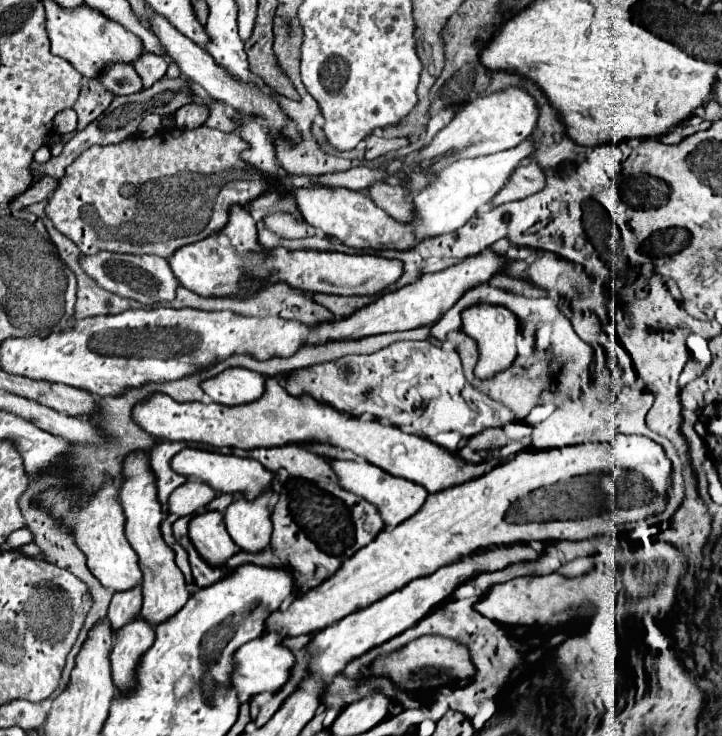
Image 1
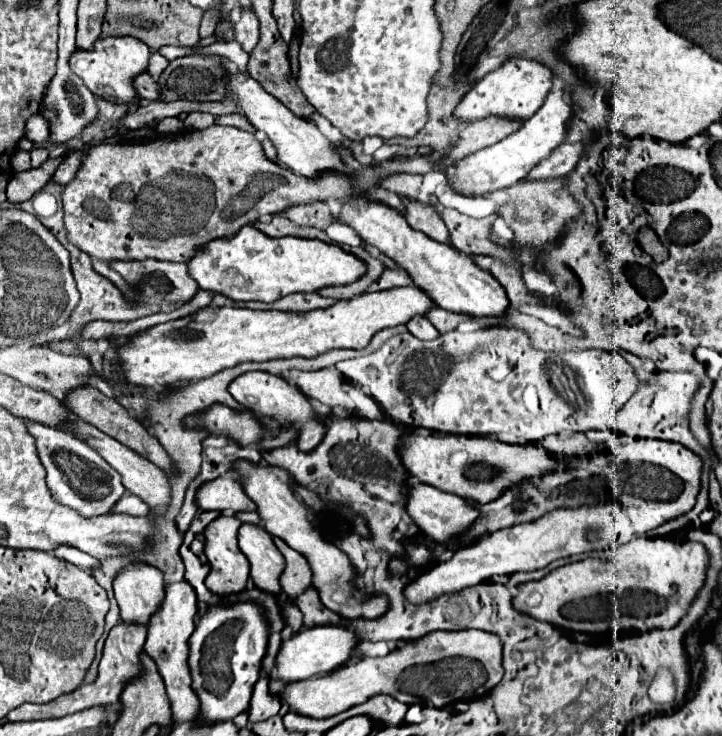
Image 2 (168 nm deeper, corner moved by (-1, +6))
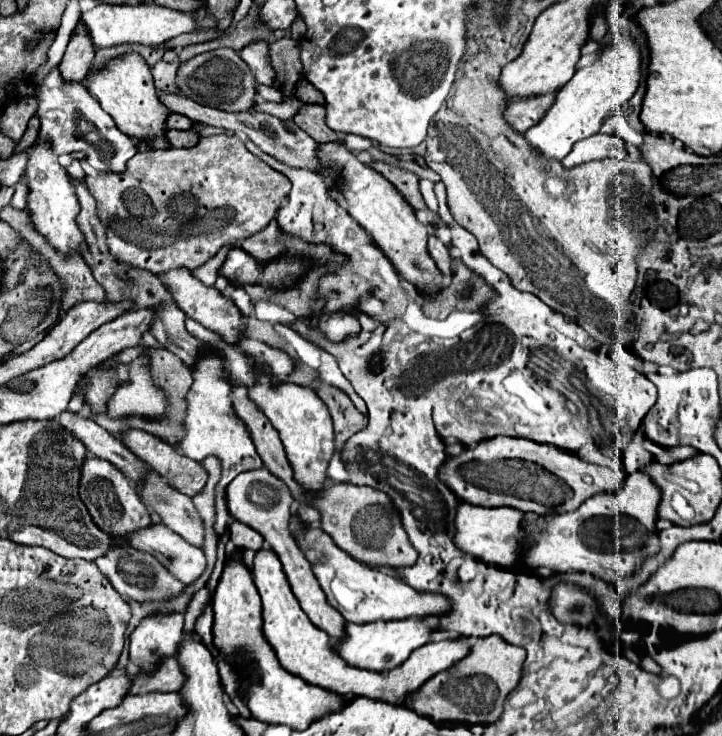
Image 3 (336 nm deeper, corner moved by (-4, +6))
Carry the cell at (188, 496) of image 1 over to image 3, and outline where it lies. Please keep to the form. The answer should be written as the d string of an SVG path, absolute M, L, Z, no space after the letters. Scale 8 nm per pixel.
M258 468L258 470L248 470L248 472L242 472L234 478L234 482L228 486L228 508L230 508L230 514L254 528L258 534L262 534L264 542L272 548L272 552L278 556L278 560L282 562L282 570L288 578L288 584L290 584L290 590L292 594L298 598L300 602L300 608L306 612L306 616L310 618L310 622L314 622L316 628L324 630L328 636L332 636L334 640L340 640L342 638L342 628L346 626L346 622L342 620L340 612L334 610L328 600L326 600L326 594L322 592L314 572L312 572L312 566L310 562L306 562L306 556L304 552L298 548L298 542L296 542L296 536L294 532L290 530L290 518L292 518L292 504L294 504L294 498L290 494L290 490L284 486L282 480L274 478L272 472L268 468Z

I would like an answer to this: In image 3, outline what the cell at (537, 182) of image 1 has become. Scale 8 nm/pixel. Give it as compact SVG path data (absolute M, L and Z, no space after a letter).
M594 134L588 136L586 140L580 140L570 156L566 156L562 160L562 164L566 166L576 166L582 162L590 162L590 160L602 160L602 158L616 158L616 160L624 160L626 158L626 144L620 136L616 134Z

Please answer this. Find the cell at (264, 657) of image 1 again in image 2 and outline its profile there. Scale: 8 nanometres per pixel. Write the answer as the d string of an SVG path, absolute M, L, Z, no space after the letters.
M315 626L309 630L301 630L291 634L289 638L283 638L279 648L277 648L277 656L273 660L275 666L275 674L277 680L283 680L285 684L295 682L295 680L305 680L311 676L325 676L335 672L353 652L357 640L351 632L347 632L345 628L335 628L335 626Z

